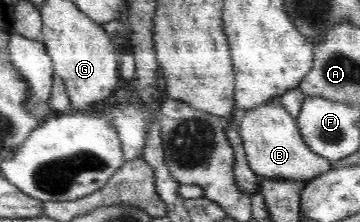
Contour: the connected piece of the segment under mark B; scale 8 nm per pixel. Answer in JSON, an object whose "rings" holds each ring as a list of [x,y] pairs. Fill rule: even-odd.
{"rings":[[[276,98],[270,100],[268,104],[244,111],[244,118],[240,120],[237,130],[240,133],[250,168],[259,177],[276,180],[285,178],[307,183],[331,169],[332,162],[324,156],[317,155],[306,145],[297,121]]]}

